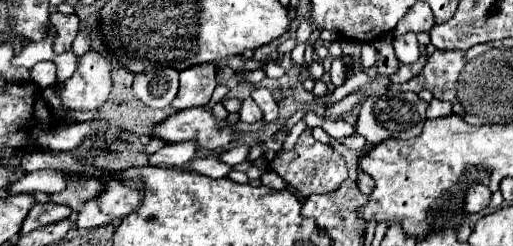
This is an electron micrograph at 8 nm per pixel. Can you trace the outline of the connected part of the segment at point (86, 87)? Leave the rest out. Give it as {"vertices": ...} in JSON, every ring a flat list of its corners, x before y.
{"vertices":[[98,51,80,57,74,75,64,81,60,97,70,109,98,109,112,91,112,63]]}

